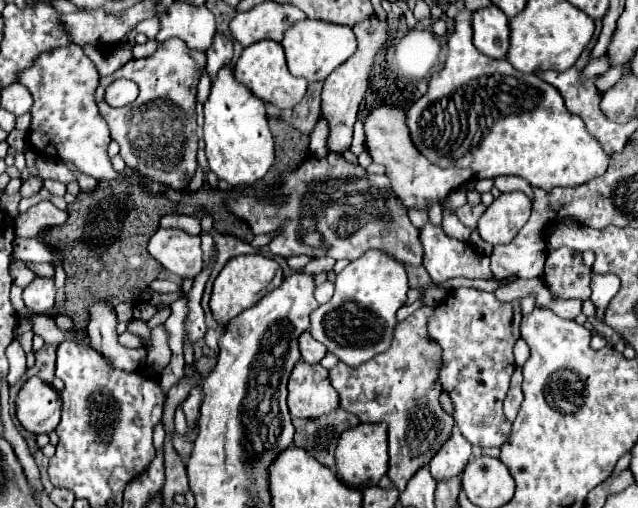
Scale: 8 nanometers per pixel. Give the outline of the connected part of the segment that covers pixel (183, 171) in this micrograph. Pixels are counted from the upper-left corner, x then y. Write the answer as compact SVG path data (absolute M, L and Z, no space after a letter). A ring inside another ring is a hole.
M172 37L172 39L166 39L164 43L160 43L154 55L150 55L146 59L132 59L124 67L114 71L112 75L102 77L100 85L96 89L100 115L108 123L112 139L118 141L120 157L124 159L124 163L132 169L138 169L140 175L150 177L150 179L154 179L154 181L170 187L170 189L176 189L176 191L188 187L188 183L190 183L190 179L194 177L194 171L196 171L196 149L198 149L198 137L196 137L196 85L198 85L198 79L200 79L200 71L204 67L206 67L206 57L204 57L202 51L190 49L188 45L184 45L184 41L180 41L178 37ZM118 77L126 77L126 79L138 83L140 95L134 103L122 107L122 109L112 109L102 99L104 99L104 89Z

